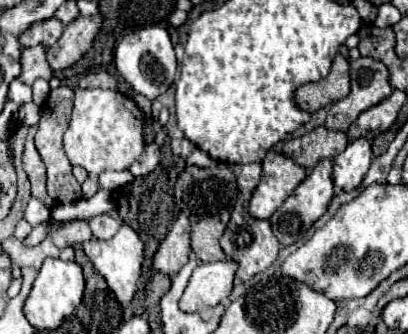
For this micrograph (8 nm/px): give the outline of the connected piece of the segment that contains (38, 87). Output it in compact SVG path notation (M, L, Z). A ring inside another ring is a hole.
M37 79L33 83L33 103L37 105L43 105L49 97L49 83L45 79Z

